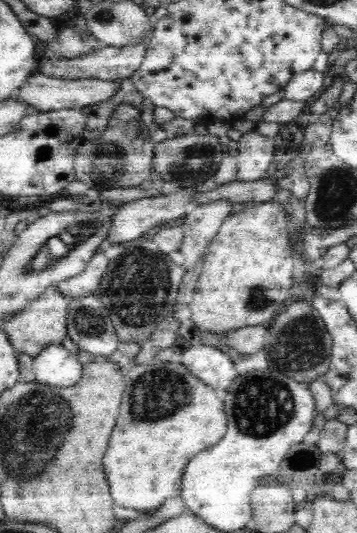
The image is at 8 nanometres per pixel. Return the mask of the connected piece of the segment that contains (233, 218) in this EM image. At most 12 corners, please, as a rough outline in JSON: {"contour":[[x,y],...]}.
{"contour":[[289,215],[227,216],[188,304],[213,333],[263,325],[291,299]]}

